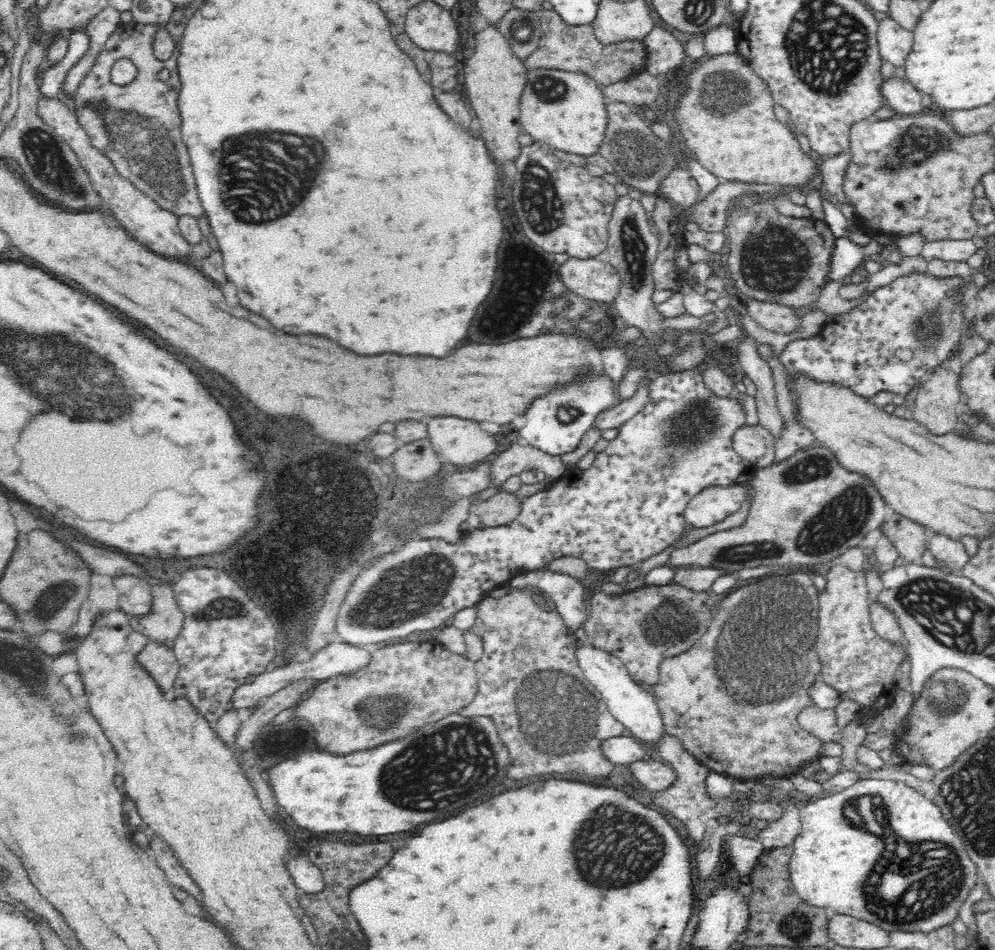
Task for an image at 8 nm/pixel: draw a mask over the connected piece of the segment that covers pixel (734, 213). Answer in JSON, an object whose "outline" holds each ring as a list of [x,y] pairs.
{"outline":[[[743,193],[731,198],[730,212],[725,222],[725,228],[728,229],[728,257],[721,263],[722,273],[728,282],[740,290],[742,297],[794,308],[808,306],[818,298],[820,289],[825,285],[836,235],[826,221],[814,216],[798,218],[778,214],[773,197],[772,194]]]}

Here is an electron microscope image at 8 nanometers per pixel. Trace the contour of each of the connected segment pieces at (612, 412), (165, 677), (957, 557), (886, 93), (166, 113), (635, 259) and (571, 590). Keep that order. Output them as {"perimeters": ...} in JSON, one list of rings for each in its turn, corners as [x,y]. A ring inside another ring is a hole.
{"perimeters":[[[[651,375],[647,376],[638,384],[637,391],[624,400],[618,400],[617,403],[606,410],[600,412],[598,416],[593,418],[590,431],[602,432],[608,428],[619,427],[625,420],[631,419],[647,400],[647,386]]],[[[150,640],[140,651],[139,662],[150,671],[164,691],[169,692],[174,684],[177,672],[180,671],[177,656],[170,646]]],[[[938,533],[930,538],[927,550],[932,553],[940,569],[946,568],[950,572],[960,571],[969,558],[960,540]]],[[[892,76],[890,80],[882,80],[879,93],[885,104],[896,113],[916,114],[927,111],[921,94],[907,80],[898,76]]],[[[134,20],[118,24],[118,28],[110,34],[105,48],[101,51],[98,63],[74,92],[74,108],[86,106],[86,114],[75,114],[75,117],[89,134],[92,144],[112,161],[120,175],[148,193],[160,207],[176,213],[176,216],[186,214],[200,218],[204,216],[203,208],[197,195],[195,178],[192,176],[189,154],[181,139],[181,119],[176,105],[176,88],[180,86],[180,79],[176,72],[170,73],[165,79],[160,79],[158,75],[166,66],[164,60],[158,60],[154,56],[154,40],[160,28],[162,26],[156,23],[140,24]],[[120,58],[130,59],[138,69],[136,78],[126,85],[117,85],[110,79],[113,64]]],[[[629,195],[617,196],[611,214],[607,224],[607,247],[598,258],[608,261],[620,277],[620,286],[614,300],[618,315],[624,318],[628,325],[636,326],[644,332],[648,348],[656,349],[657,341],[672,333],[698,329],[702,324],[702,317],[684,314],[674,318],[662,318],[656,312],[656,304],[651,300],[655,290],[652,265],[660,243],[652,231],[644,205]]],[[[535,570],[532,574],[526,572],[524,582],[538,589],[549,599],[553,608],[563,618],[565,624],[575,632],[583,628],[588,618],[584,605],[584,586],[566,574]]]]}

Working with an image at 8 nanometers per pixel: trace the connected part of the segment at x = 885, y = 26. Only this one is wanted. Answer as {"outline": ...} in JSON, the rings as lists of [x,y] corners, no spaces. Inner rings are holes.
{"outline":[[[889,16],[877,21],[876,39],[882,59],[894,67],[903,67],[905,57],[912,50],[913,31],[900,26]]]}

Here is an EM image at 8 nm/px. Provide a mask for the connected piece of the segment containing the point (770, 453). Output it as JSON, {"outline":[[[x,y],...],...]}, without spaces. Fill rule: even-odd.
{"outline":[[[745,424],[733,435],[733,447],[742,458],[763,469],[774,463],[775,440],[762,425]]]}

